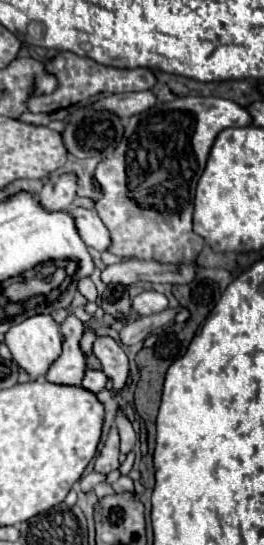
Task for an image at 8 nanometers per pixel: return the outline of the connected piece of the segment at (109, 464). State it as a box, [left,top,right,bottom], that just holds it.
[95,426,119,474]

